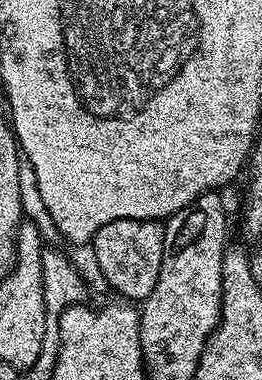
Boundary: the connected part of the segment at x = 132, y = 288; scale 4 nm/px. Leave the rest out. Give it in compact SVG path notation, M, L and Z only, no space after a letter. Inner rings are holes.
M114 219L114 223L106 223L106 227L96 232L90 248L113 294L121 293L124 296L121 298L129 302L142 303L154 291L164 258L164 227L159 220Z

